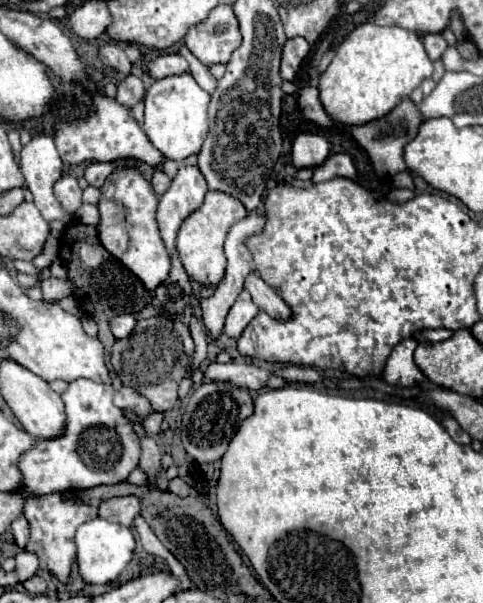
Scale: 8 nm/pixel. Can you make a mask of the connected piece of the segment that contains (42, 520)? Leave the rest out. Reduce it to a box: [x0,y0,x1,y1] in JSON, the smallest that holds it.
[25,494,97,582]

